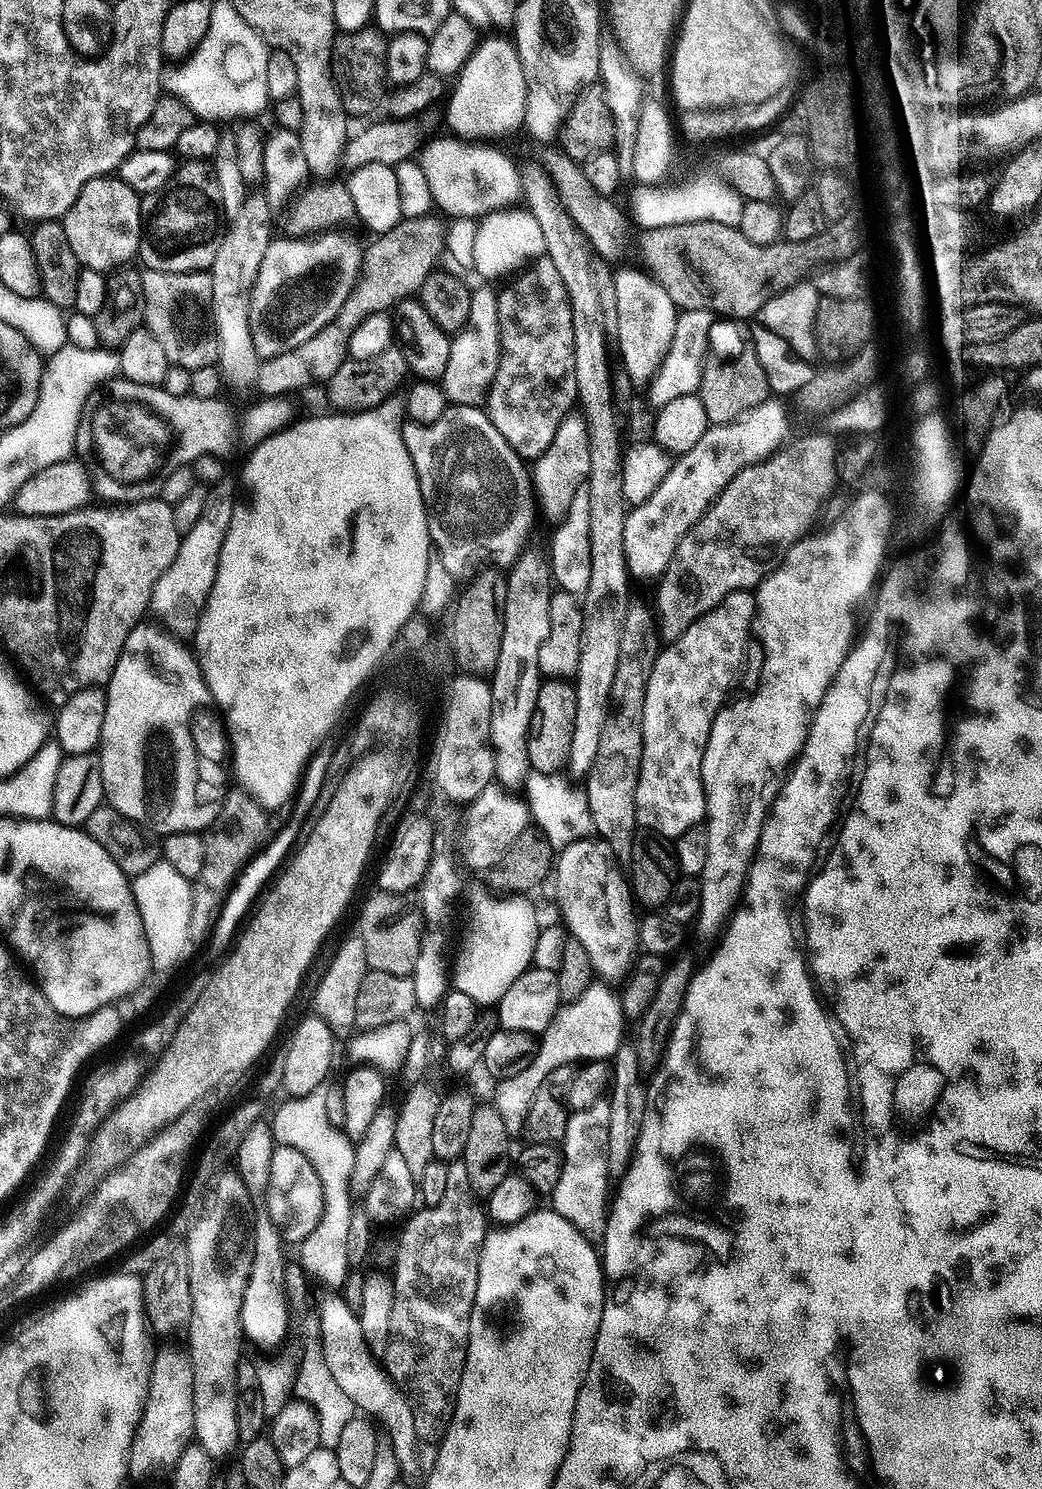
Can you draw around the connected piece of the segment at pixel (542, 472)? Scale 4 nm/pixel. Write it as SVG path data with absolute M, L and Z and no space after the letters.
M573 410L566 418L562 418L562 426L558 426L558 434L554 434L554 442L546 446L546 450L534 461L532 472L538 496L544 499L544 512L552 522L563 520L568 513L570 502L574 502L574 494L585 487L590 474L591 435L588 433L588 422L579 411Z

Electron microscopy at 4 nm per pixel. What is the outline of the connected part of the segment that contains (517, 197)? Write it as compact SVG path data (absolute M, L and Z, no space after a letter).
M449 137L430 141L418 156L418 163L429 183L433 205L441 213L446 212L447 217L453 219L478 220L494 212L511 209L517 201L521 201L523 177L510 157L490 147L490 144Z

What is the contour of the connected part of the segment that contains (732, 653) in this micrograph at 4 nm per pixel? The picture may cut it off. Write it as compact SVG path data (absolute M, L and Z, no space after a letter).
M751 591L731 592L714 610L702 614L685 632L659 653L646 686L646 706L642 710L642 762L636 791L636 822L641 829L675 838L697 827L705 819L702 758L717 712L725 707L736 671L744 660L744 643L757 619L756 598Z

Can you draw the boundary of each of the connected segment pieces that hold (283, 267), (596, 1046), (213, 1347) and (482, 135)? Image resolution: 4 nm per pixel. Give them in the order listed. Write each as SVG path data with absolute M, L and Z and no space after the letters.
M327 230L314 236L273 238L266 246L266 255L262 257L262 266L258 266L258 278L250 304L252 337L260 357L286 354L286 350L302 346L306 338L314 338L318 330L331 323L342 310L346 298L350 298L360 280L366 248L363 243L360 245L358 237L342 231L346 230Z
M594 982L578 998L561 1003L550 1026L546 1026L539 1037L534 1062L530 1062L530 1066L526 1066L522 1074L514 1074L514 1078L501 1080L495 1085L494 1103L509 1132L516 1134L523 1129L526 1114L530 1114L530 1102L534 1102L534 1094L538 1094L538 1090L544 1085L544 1079L550 1073L559 1067L575 1065L585 1058L611 1058L625 1039L626 1021L620 997L600 983L604 982Z
M240 1173L226 1176L216 1184L216 1192L212 1192L212 1201L203 1202L208 1210L208 1216L200 1220L196 1232L186 1232L188 1249L188 1269L190 1270L190 1296L192 1298L192 1317L188 1320L186 1335L188 1335L187 1359L192 1361L194 1370L194 1440L201 1444L214 1458L235 1453L241 1443L238 1438L238 1413L234 1411L236 1405L236 1371L238 1362L242 1359L240 1347L245 1347L244 1331L240 1321L242 1298L246 1294L246 1282L252 1265L252 1249L249 1243L239 1245L239 1234L249 1235L247 1224L250 1220L248 1211L254 1204L254 1197L246 1190Z
M488 36L477 43L476 48L473 49L470 54L468 61L461 66L458 75L455 77L454 83L456 85L451 85L450 95L447 97L446 105L448 104L448 124L453 128L451 130L457 137L465 138L468 140L492 140L490 138L494 136L508 136L511 132L520 132L524 127L524 115L526 114L526 83L522 74L522 63L519 61L518 50L515 44L509 37L504 36Z

